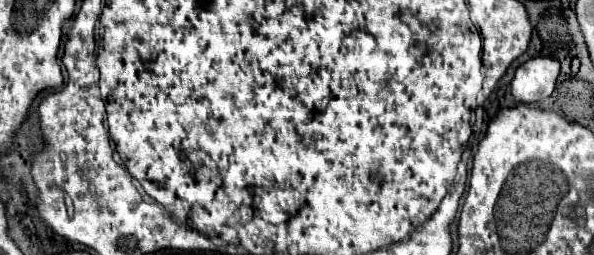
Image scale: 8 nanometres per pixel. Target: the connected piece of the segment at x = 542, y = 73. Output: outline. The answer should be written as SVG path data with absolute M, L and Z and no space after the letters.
M533 57L517 67L511 81L511 95L517 103L535 105L545 101L553 89L559 75L559 61L549 57Z

